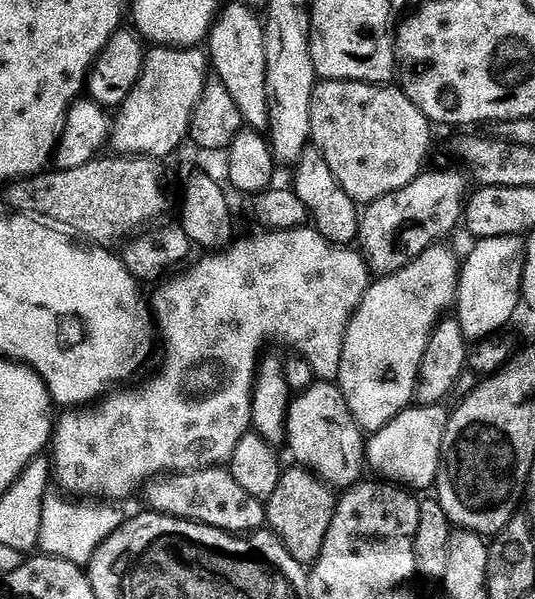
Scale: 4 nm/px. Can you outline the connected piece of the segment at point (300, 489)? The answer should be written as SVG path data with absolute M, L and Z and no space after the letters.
M288 467L265 502L265 516L274 523L295 554L316 555L334 510L334 493L303 468Z

